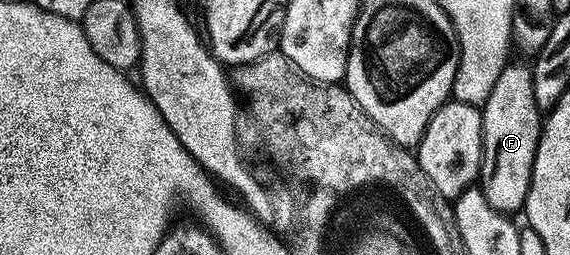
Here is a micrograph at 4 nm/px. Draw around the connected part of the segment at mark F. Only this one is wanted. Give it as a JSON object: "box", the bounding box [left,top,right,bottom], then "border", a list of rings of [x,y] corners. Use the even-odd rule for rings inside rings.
{"box":[479,61,543,212],"border":[[[516,61],[506,65],[503,73],[499,73],[499,81],[495,81],[495,89],[491,89],[491,97],[487,97],[480,112],[483,121],[483,153],[479,190],[495,210],[520,212],[527,201],[543,126],[543,113],[535,101],[532,66],[524,67]]]}

